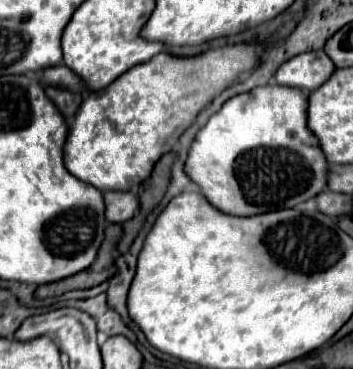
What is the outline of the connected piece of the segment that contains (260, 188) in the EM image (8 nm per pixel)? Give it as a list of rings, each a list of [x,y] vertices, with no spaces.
[[[266,84],[224,102],[220,112],[196,134],[186,174],[196,182],[212,206],[232,216],[256,216],[270,210],[294,208],[326,190],[328,162],[318,150],[318,138],[306,130],[306,94],[288,86]]]

